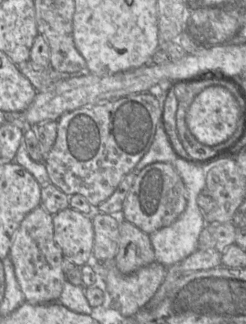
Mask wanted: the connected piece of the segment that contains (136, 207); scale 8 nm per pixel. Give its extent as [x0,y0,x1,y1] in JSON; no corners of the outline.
[119,162,187,235]

